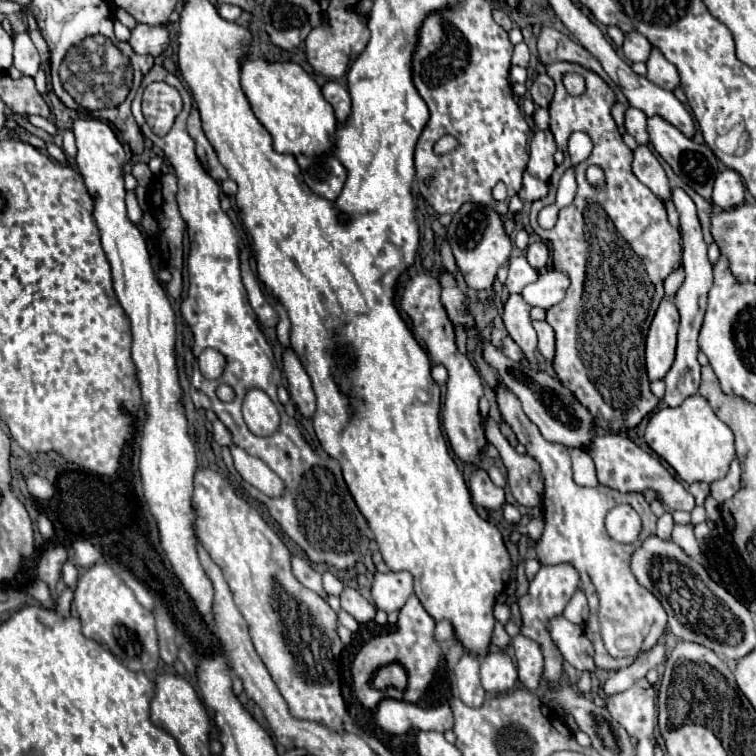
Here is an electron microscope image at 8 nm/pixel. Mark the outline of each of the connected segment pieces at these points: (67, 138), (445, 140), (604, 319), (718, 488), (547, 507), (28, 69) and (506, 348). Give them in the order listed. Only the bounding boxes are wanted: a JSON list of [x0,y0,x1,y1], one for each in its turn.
[[63,130,77,158],[433,135,458,155],[531,62,681,430],[711,460,741,502],[495,384,668,672],[13,32,41,78],[501,338,523,360]]

